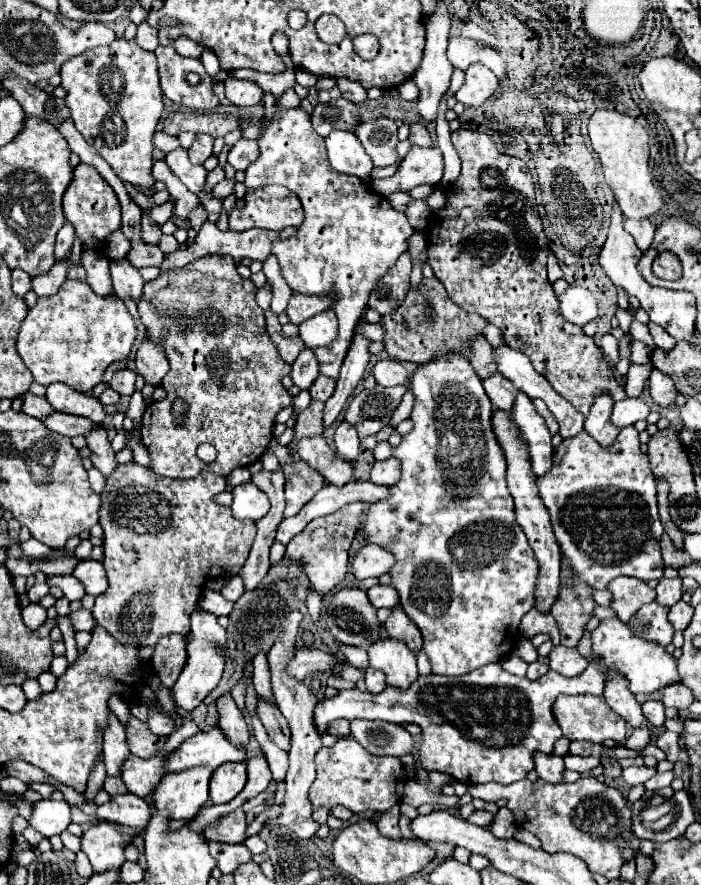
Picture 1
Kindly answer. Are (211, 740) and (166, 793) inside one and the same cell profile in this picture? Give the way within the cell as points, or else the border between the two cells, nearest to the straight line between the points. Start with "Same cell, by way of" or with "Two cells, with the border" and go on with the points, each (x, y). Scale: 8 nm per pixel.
Two cells, with the border (163, 776), (202, 765), (207, 765), (213, 770)

